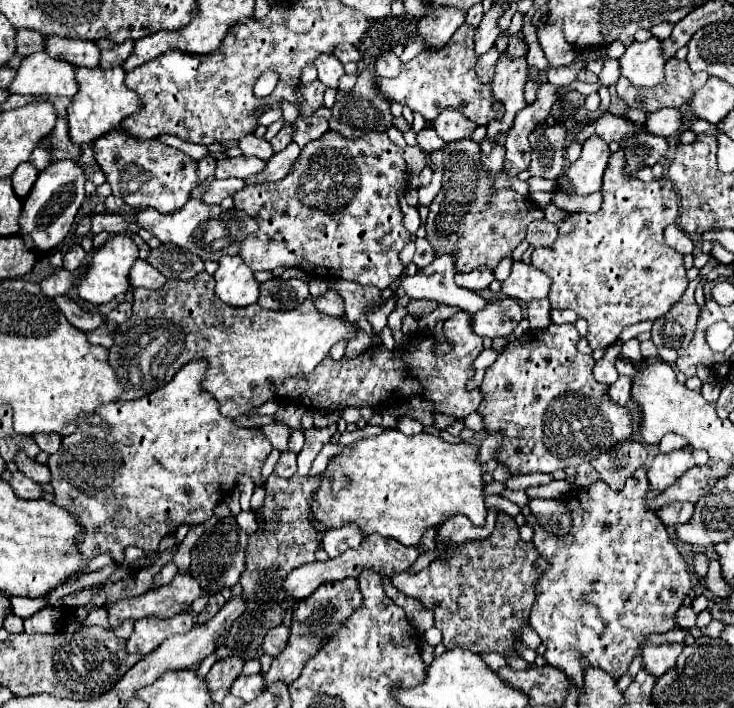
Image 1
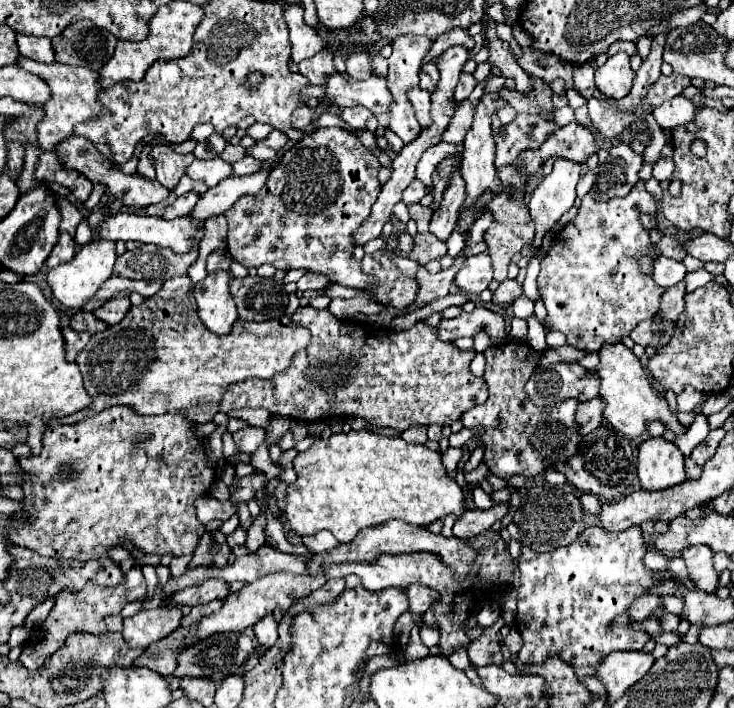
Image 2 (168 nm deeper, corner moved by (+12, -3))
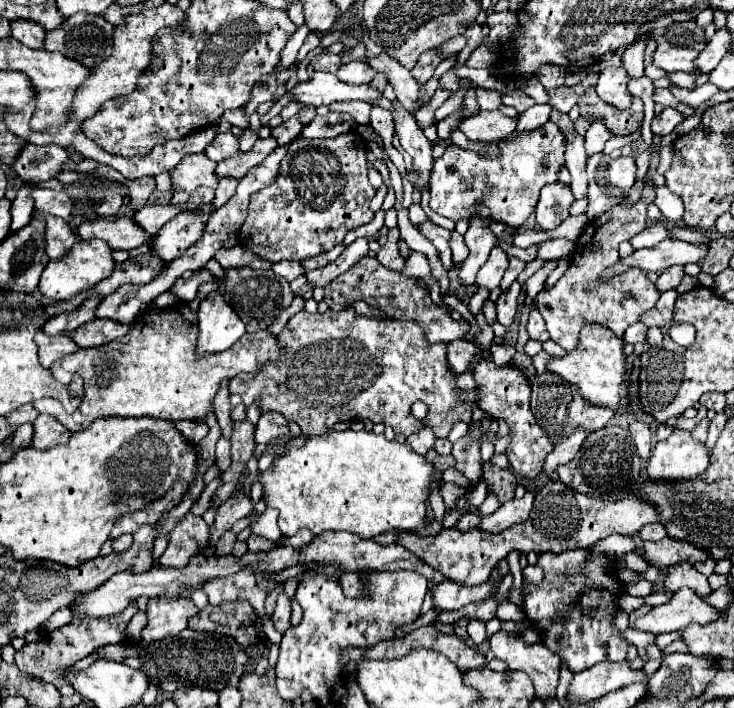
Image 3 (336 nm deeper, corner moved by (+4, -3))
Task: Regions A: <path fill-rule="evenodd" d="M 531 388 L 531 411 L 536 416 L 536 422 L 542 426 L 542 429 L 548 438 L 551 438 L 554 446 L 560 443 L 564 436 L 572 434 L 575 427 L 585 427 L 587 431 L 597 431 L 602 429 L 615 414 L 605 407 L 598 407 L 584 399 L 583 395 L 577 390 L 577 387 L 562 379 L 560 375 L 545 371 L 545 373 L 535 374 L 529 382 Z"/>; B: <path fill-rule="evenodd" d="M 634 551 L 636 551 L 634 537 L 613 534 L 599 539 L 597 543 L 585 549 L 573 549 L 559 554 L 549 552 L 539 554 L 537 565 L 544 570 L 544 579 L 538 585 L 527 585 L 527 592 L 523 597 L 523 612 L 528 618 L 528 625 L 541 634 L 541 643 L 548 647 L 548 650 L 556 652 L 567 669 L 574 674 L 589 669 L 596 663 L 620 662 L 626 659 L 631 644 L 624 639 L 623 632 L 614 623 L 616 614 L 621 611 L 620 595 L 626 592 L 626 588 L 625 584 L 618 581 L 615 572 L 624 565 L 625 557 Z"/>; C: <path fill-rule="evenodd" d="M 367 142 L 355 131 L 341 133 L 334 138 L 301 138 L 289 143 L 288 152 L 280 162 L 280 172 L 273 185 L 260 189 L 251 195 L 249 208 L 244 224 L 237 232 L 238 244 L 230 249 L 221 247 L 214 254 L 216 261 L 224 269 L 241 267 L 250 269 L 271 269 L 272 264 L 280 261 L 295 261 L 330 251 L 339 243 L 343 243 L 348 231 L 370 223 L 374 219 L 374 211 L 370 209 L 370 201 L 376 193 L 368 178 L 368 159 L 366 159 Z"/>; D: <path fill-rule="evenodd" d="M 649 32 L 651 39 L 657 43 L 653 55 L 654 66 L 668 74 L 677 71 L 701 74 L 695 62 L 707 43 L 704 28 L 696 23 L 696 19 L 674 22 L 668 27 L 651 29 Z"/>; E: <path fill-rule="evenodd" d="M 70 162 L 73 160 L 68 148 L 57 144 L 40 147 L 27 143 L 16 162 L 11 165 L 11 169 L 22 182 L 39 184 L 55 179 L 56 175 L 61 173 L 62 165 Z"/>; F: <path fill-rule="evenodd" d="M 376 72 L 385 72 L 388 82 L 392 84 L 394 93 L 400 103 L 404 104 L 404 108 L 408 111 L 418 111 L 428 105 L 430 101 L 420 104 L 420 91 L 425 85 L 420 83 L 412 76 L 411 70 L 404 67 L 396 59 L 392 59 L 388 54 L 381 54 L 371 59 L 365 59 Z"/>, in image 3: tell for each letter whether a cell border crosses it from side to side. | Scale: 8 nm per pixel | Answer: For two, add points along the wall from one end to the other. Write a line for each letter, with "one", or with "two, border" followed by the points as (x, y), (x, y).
A: one
B: one
C: two, border (238, 244), (264, 258), (271, 264)
D: one
E: one
F: one

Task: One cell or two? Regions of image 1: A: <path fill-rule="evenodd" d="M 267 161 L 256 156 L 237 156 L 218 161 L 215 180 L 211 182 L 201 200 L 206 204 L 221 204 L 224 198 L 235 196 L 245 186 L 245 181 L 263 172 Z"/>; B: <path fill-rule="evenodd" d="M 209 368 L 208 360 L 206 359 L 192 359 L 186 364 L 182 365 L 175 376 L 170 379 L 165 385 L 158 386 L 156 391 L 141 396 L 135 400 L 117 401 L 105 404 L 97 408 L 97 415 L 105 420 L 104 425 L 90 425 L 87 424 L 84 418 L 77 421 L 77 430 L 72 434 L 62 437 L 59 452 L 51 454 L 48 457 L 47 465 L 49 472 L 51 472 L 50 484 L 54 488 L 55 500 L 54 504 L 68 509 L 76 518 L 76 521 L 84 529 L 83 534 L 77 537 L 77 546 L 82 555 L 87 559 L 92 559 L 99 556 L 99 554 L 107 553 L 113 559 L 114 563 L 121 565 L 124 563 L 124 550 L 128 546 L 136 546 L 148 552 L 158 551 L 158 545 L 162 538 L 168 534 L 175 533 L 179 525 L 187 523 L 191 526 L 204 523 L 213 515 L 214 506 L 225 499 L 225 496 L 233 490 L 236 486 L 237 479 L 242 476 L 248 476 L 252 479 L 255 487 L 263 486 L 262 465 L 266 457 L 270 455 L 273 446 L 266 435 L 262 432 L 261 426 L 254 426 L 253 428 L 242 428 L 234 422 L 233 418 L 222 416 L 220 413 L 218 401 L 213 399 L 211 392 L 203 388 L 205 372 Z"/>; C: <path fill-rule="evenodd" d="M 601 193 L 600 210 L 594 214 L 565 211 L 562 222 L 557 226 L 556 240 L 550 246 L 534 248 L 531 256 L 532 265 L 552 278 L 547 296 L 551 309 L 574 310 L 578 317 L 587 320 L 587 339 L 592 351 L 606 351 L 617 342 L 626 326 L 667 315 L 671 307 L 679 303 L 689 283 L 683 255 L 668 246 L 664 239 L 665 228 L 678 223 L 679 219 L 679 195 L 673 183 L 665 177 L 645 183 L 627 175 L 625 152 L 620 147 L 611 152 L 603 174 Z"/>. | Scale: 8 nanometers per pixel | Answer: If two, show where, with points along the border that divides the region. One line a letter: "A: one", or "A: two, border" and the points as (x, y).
A: two, border (216, 179), (234, 176), (245, 180)
B: one
C: one

